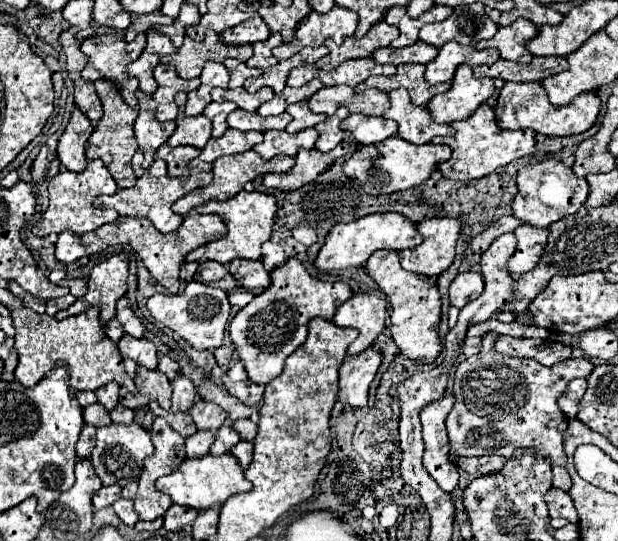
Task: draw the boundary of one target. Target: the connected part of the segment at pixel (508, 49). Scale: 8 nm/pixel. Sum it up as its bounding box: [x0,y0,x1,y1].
[475,19,537,63]

